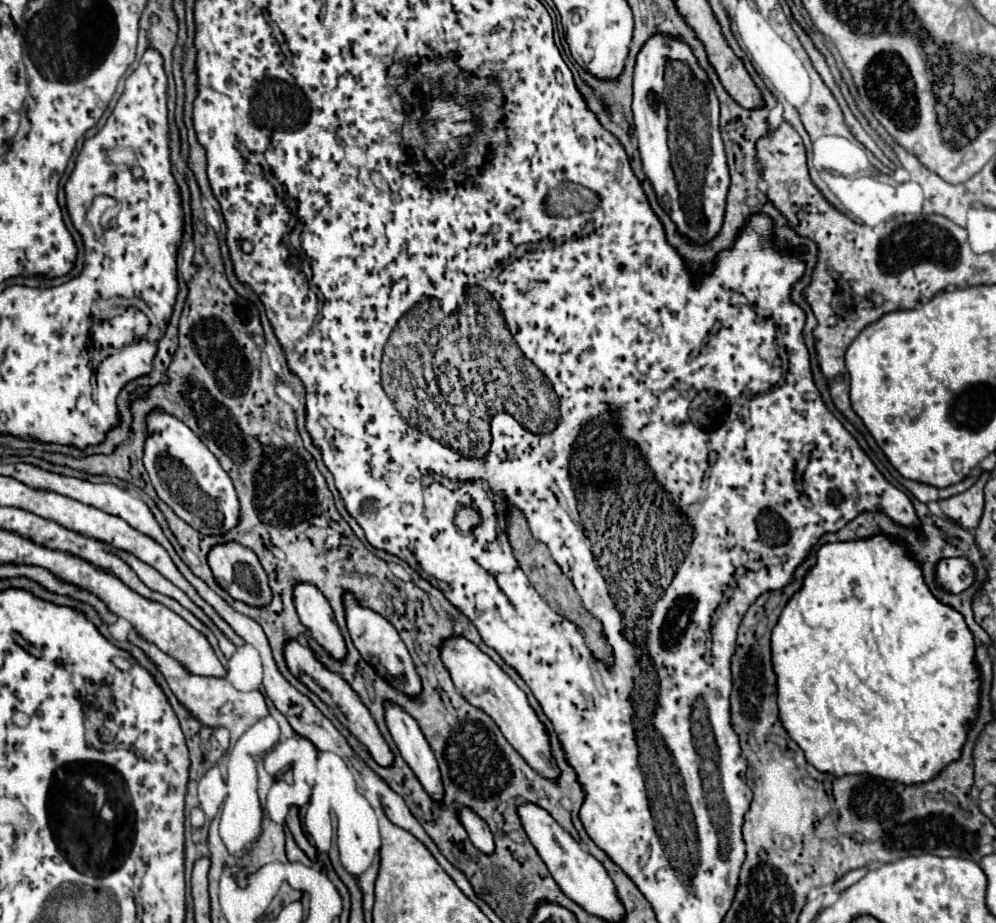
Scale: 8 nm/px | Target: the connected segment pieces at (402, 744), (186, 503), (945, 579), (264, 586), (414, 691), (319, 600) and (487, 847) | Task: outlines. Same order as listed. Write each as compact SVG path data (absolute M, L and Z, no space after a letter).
M386 704L386 724L400 750L400 756L412 768L424 790L432 796L432 800L442 802L444 786L440 768L416 720L404 710L400 710L396 704Z
M162 410L148 414L144 466L158 498L200 534L224 536L240 522L240 502L230 476L222 470L220 462L202 444L202 440L176 416L170 416Z
M966 558L940 560L940 564L936 564L936 582L944 590L952 594L960 594L974 582L974 568Z
M228 542L228 544L222 544L222 546L214 546L208 554L208 564L214 572L214 578L216 582L236 600L248 604L248 606L256 606L256 608L262 608L264 604L270 604L272 602L272 590L270 590L270 584L268 584L268 576L258 560L258 556L246 548L246 546L240 546L236 542Z
M344 594L344 608L346 608L346 622L348 622L352 642L362 654L362 658L372 668L376 668L376 672L380 672L380 676L388 684L392 684L392 688L396 688L398 692L404 692L406 696L418 696L422 692L422 682L420 682L416 666L412 664L408 648L404 646L398 630L384 616L376 614L374 610L358 606L352 594Z
M296 584L294 586L294 604L302 624L310 630L314 640L334 658L344 660L346 644L340 634L340 628L334 620L332 608L324 594L312 584Z
M462 808L458 814L460 814L460 820L462 820L472 844L480 852L492 854L494 852L494 838L492 838L488 824L484 824L484 820L480 820L480 816L476 816L470 808Z

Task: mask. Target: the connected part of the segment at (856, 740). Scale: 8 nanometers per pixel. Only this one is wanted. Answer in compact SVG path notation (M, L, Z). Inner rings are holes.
M878 534L868 540L824 544L818 550L818 562L808 572L800 592L792 596L780 614L776 628L772 630L772 664L778 678L778 708L780 720L790 738L804 750L808 764L834 776L846 774L870 774L902 784L920 784L936 778L944 766L960 758L960 750L966 742L968 724L976 718L980 682L978 667L974 664L974 640L964 618L954 608L938 602L924 584L922 570L914 558L908 556L904 542Z

